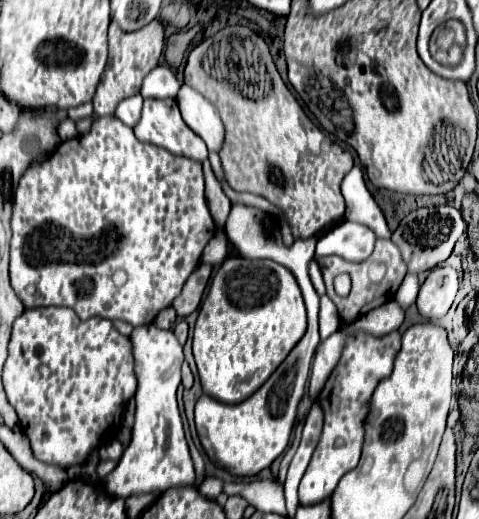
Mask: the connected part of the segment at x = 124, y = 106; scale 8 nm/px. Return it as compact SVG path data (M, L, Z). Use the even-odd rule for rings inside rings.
M134 95L134 97L128 97L124 99L118 107L116 107L116 117L126 123L128 127L134 127L138 121L140 121L140 111L142 111L142 95Z

